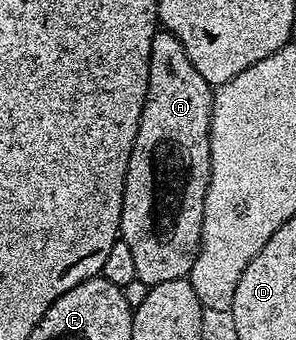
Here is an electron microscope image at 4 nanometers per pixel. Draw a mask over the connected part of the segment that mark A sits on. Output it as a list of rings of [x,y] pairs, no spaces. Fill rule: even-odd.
[[[165,29],[155,31],[148,61],[148,93],[128,161],[120,213],[120,237],[132,253],[136,279],[144,281],[149,288],[164,281],[187,278],[192,265],[198,260],[204,197],[210,180],[210,118],[214,93],[215,88],[200,77],[196,65],[192,65],[188,53],[184,53],[184,45],[176,41],[174,34]]]

